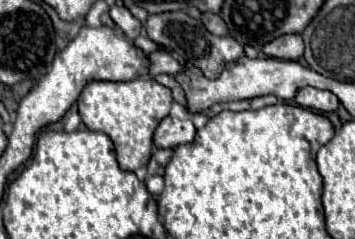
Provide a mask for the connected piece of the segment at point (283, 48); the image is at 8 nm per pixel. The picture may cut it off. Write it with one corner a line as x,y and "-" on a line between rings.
280,35
274,41
270,41
268,45
264,45
262,51
268,57
296,61
304,53
304,41
302,41
302,35

